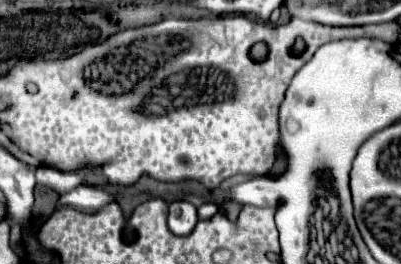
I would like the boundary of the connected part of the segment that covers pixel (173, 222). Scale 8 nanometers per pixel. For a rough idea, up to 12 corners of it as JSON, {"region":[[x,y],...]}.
{"region":[[191,202],[169,204],[169,230],[185,236],[197,224]]}

